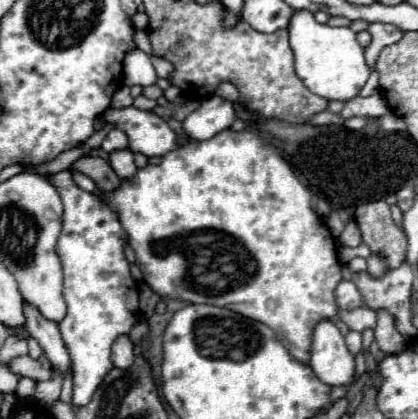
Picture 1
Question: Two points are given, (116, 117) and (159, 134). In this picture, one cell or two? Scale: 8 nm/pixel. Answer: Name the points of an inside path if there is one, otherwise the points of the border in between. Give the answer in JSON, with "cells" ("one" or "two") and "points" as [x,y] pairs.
{"cells":"one","points":[[146,122],[151,133]]}

